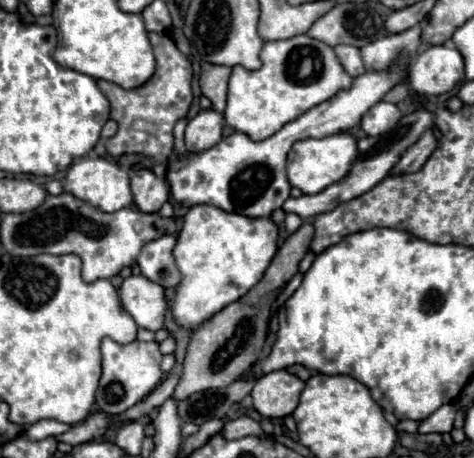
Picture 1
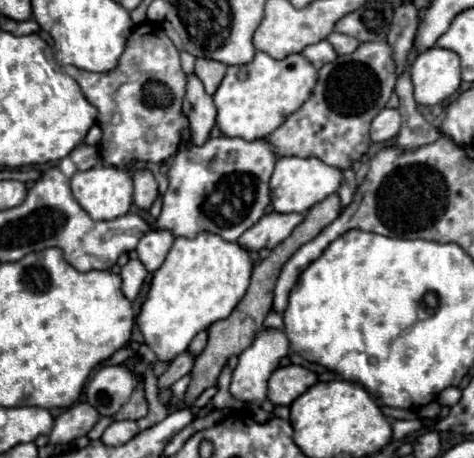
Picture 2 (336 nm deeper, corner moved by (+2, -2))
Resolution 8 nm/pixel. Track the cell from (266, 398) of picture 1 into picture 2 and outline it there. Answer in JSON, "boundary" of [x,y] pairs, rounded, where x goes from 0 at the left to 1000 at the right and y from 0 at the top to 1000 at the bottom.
{"boundary":[[[633,797],[586,801],[565,828],[565,871],[574,876],[574,884],[612,884],[667,832],[667,814]]]}

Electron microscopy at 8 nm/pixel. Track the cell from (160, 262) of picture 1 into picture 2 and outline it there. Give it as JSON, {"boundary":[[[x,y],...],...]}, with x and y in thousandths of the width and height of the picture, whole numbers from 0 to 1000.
{"boundary":[[[321,500],[295,522],[287,552],[316,596],[325,596],[346,574],[350,552],[363,539],[363,526],[367,526],[367,513],[350,500]]]}

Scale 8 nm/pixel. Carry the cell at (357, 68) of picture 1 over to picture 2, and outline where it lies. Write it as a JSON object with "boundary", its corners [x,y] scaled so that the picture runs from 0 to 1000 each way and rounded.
{"boundary":[[[684,85],[684,90],[675,90],[675,94],[662,94],[662,98],[650,98],[641,111],[637,111],[637,120],[667,146],[667,151],[675,151],[679,142],[688,142],[688,138],[700,138],[700,133],[709,133],[709,111],[705,111],[705,103],[700,103],[700,94],[692,90],[692,85]]]}

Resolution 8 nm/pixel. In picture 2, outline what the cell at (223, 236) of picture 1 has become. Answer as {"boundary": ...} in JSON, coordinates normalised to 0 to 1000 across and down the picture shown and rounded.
{"boundary":[[[426,504],[414,517],[397,522],[397,517],[371,517],[363,544],[350,557],[350,570],[342,574],[342,583],[325,596],[321,618],[316,618],[316,635],[312,648],[300,666],[300,679],[287,697],[308,753],[329,771],[333,788],[367,788],[380,771],[388,771],[401,753],[401,745],[430,718],[439,718],[447,705],[477,697],[489,675],[498,670],[498,662],[515,648],[523,618],[527,618],[527,600],[532,600],[532,566],[527,552],[506,535],[506,531],[485,531],[473,526],[464,513],[456,509],[439,509]]]}

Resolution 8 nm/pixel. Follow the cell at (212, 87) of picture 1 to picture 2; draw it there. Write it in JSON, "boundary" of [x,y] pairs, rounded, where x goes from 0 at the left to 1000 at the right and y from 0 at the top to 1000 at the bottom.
{"boundary":[[[414,129],[414,168],[430,181],[430,194],[439,207],[451,207],[460,186],[468,181],[473,164],[477,164],[477,142],[473,138],[456,138],[447,129]]]}

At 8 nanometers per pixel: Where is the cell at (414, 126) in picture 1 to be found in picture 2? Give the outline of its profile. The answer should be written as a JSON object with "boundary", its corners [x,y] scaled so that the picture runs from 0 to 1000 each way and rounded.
{"boundary":[[[565,465],[557,469],[536,496],[511,509],[502,531],[519,539],[523,548],[549,548],[557,539],[574,544],[582,531],[595,531],[624,491],[633,491],[641,478],[637,465]]]}

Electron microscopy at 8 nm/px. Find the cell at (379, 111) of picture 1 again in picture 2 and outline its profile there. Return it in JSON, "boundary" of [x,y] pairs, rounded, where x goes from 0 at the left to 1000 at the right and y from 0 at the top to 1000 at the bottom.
{"boundary":[[[810,234],[781,273],[781,303],[793,312],[810,312],[823,308],[840,295],[844,286],[844,247],[840,238],[819,238]]]}

